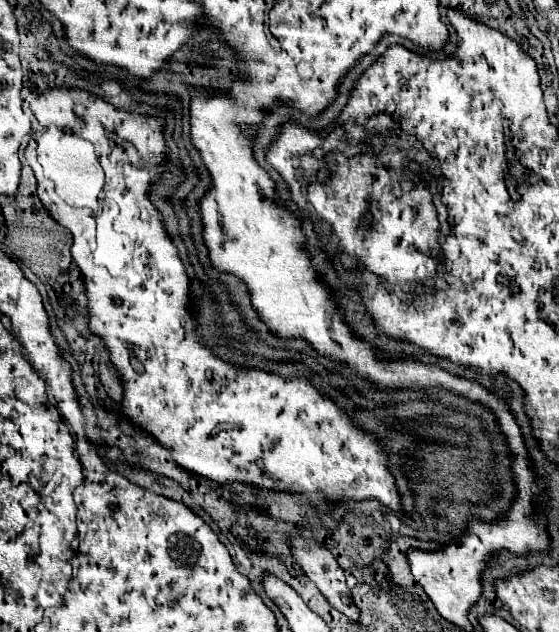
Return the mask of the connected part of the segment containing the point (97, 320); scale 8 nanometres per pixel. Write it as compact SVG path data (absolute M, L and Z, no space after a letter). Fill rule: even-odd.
M70 88L48 90L46 94L34 98L34 102L32 102L30 108L32 108L32 112L34 112L34 116L36 116L38 124L40 124L40 130L36 130L36 134L34 134L34 140L36 140L36 162L27 163L32 168L36 180L38 180L38 196L42 200L42 204L46 206L46 210L52 214L54 220L58 220L64 228L68 228L72 232L72 238L74 238L72 258L74 258L76 266L80 268L80 272L84 276L86 292L88 292L88 298L90 298L90 306L88 306L90 308L90 330L96 332L96 334L100 334L104 338L104 342L106 342L106 346L110 350L112 362L122 372L124 390L126 390L126 396L122 400L122 412L126 416L130 416L146 432L150 432L156 440L160 440L164 446L174 448L174 462L178 462L180 466L184 466L184 468L188 468L188 470L192 470L192 472L196 472L200 476L212 478L218 484L250 482L250 484L256 484L256 486L268 488L268 490L290 490L290 492L300 492L300 494L312 494L312 492L320 490L330 500L344 500L344 498L366 500L366 498L376 498L382 504L386 504L386 506L390 506L394 510L400 510L400 500L398 500L398 492L396 492L396 486L394 486L394 478L386 470L386 460L378 452L378 446L376 446L374 438L368 436L368 434L364 434L364 432L360 432L360 430L356 430L356 426L334 406L334 402L328 400L328 398L324 398L308 380L284 378L284 376L262 372L262 370L236 370L230 364L226 364L222 360L216 360L200 344L200 338L196 334L194 322L192 322L192 318L188 314L188 275L181 259L178 258L176 248L172 246L172 242L170 242L170 238L168 238L168 234L164 230L162 216L156 212L156 208L146 198L151 178L150 172L144 168L144 164L167 161L168 150L166 150L166 144L164 138L162 138L162 120L140 116L136 112L118 110L112 104L108 104L108 102L96 98L96 96L92 96L92 94L84 92L84 90L74 90L74 88L72 90ZM132 356L140 360L140 364L144 366L144 372L136 372L132 368L132 362L130 362Z

